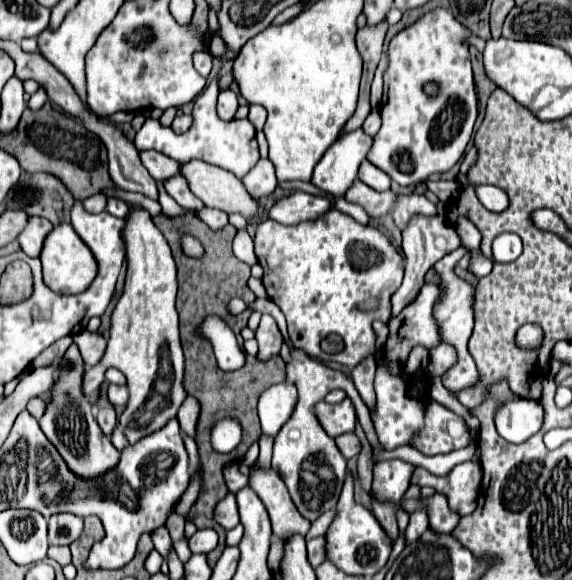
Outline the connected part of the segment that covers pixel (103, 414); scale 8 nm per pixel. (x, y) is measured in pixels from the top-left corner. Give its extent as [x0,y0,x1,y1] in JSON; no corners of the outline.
[98,382,118,438]

